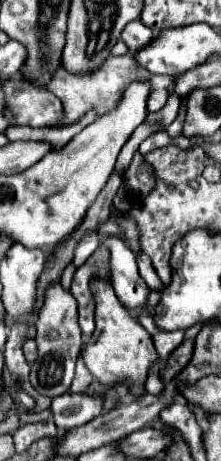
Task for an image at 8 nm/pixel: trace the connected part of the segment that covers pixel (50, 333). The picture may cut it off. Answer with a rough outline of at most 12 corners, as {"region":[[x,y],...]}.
{"region":[[60,284],[38,314],[28,382],[42,396],[72,384],[82,350],[76,300]]}

